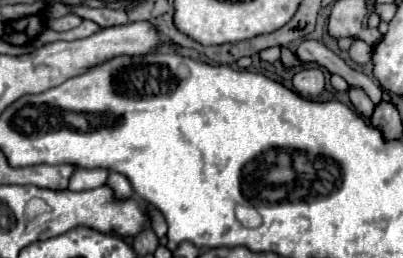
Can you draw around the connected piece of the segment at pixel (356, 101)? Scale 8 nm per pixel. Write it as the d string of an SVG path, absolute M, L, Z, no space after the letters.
M349 89L349 97L351 97L351 105L353 105L353 109L355 109L361 117L371 119L373 109L375 109L373 101L371 101L361 89Z

